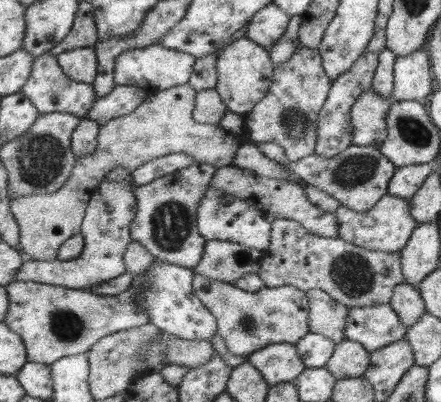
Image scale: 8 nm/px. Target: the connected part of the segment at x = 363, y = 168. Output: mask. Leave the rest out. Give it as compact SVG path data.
M269 142L251 144L254 144L269 159L281 163L283 167L287 167L287 170L301 177L303 182L307 181L307 184L311 183L311 186L323 189L325 193L339 200L344 207L357 212L367 212L373 209L385 195L389 194L390 182L399 168L375 146L351 145L345 152L333 159L314 154L300 161L291 162L286 157L284 149L278 144Z

